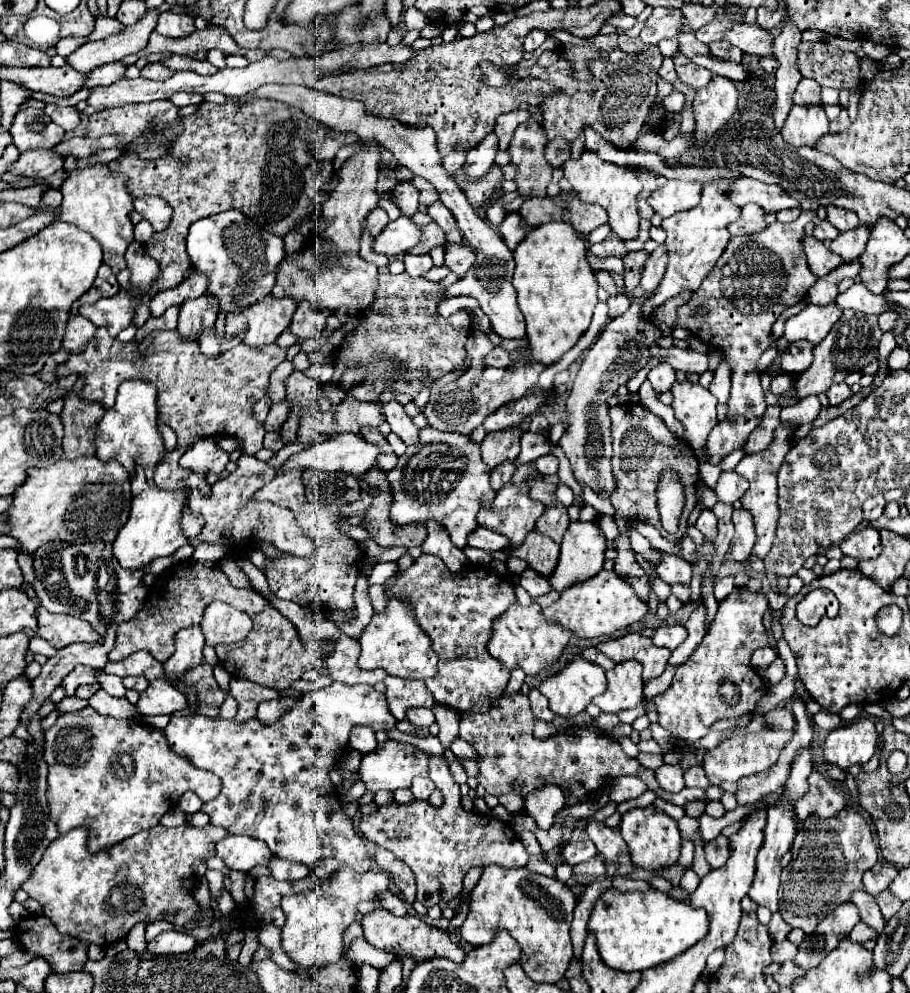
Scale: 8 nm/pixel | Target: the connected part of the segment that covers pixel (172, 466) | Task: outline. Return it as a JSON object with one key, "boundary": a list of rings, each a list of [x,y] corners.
{"boundary":[[[175,448],[173,452],[165,452],[165,458],[155,470],[157,486],[163,490],[199,490],[201,494],[211,494],[203,474],[189,474],[181,470],[179,458],[185,450],[187,448]]]}

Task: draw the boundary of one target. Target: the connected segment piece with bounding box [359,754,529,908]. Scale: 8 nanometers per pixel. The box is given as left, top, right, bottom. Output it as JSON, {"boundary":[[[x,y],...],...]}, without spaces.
{"boundary":[[[429,756],[429,777],[436,786],[435,790],[440,790],[444,796],[441,808],[421,800],[413,800],[411,804],[393,802],[379,806],[359,822],[359,832],[365,840],[393,852],[413,870],[419,902],[431,908],[441,900],[453,900],[461,892],[469,868],[489,864],[499,864],[501,868],[523,868],[527,864],[529,854],[519,842],[517,832],[511,830],[507,822],[467,812],[461,806],[460,785],[451,776],[445,756]]]}

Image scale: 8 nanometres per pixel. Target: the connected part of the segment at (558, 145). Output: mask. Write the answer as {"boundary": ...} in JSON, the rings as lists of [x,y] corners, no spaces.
{"boundary":[[[561,140],[549,142],[547,152],[545,152],[545,158],[547,158],[547,162],[549,162],[553,168],[563,168],[563,162],[571,158],[569,144],[567,144],[567,142],[561,142]]]}

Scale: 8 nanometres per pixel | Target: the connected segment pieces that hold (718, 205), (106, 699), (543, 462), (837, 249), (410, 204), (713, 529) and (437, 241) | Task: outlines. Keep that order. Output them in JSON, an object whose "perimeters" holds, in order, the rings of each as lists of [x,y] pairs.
{"perimeters":[[[[735,180],[705,182],[703,192],[701,192],[701,202],[695,208],[685,210],[685,212],[677,212],[677,214],[665,218],[661,222],[661,228],[667,232],[665,246],[667,246],[669,262],[667,262],[667,270],[665,270],[665,276],[663,276],[661,284],[651,294],[651,298],[645,300],[643,306],[641,306],[641,316],[647,322],[655,324],[657,330],[661,332],[661,336],[671,336],[673,330],[667,324],[657,322],[655,308],[661,306],[669,298],[679,296],[685,290],[689,290],[689,292],[699,290],[703,278],[713,270],[715,262],[719,260],[719,256],[723,254],[723,250],[725,250],[725,246],[731,238],[731,234],[727,232],[727,224],[735,222],[741,214],[741,208],[733,206],[733,202],[729,202],[729,198],[725,198],[725,186],[733,186],[733,182]]],[[[97,690],[87,702],[95,712],[111,716],[111,718],[135,718],[137,716],[137,708],[133,704],[129,704],[125,698],[109,696],[105,690]]],[[[545,454],[545,456],[537,458],[535,464],[537,464],[537,470],[541,474],[557,474],[557,468],[559,468],[559,460],[551,454]]],[[[859,226],[857,230],[849,230],[849,234],[839,234],[829,248],[843,258],[843,264],[847,264],[863,254],[869,236],[871,236],[869,226]]],[[[399,182],[393,190],[393,204],[401,210],[403,216],[413,216],[419,204],[419,192],[411,182]]],[[[703,510],[697,518],[695,528],[705,536],[707,542],[715,542],[717,536],[717,516],[711,510]]],[[[425,224],[425,228],[421,230],[421,242],[417,246],[413,246],[413,250],[409,250],[411,254],[427,254],[433,246],[445,246],[445,238],[441,234],[441,228],[437,224]]]]}

